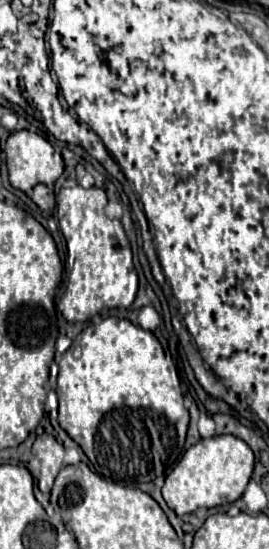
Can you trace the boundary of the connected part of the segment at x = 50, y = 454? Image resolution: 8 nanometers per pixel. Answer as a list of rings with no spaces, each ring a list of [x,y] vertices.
[[[39,435],[33,443],[33,455],[41,461],[41,477],[37,481],[39,489],[49,493],[59,469],[63,467],[65,448],[53,435]]]

